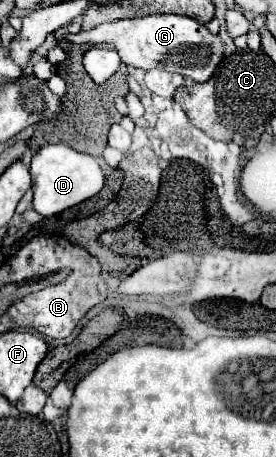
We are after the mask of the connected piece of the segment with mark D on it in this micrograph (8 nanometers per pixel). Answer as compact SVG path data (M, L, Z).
M63 143L57 145L45 145L39 149L39 153L31 161L31 179L33 179L33 209L41 213L43 217L57 215L65 209L71 209L91 197L95 197L103 185L105 177L101 171L101 165L95 157L79 153Z

